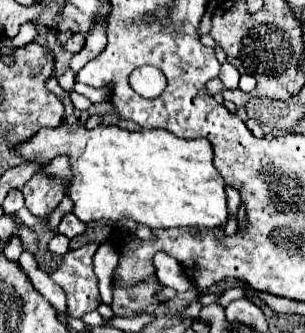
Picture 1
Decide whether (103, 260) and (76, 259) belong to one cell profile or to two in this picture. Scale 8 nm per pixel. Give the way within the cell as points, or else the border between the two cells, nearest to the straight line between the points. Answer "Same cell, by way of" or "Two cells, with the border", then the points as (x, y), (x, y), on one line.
Two cells, with the border (100, 244), (99, 249), (95, 252), (95, 255), (93, 256), (93, 272), (95, 273), (95, 276), (98, 280), (98, 289), (102, 298), (102, 303)

